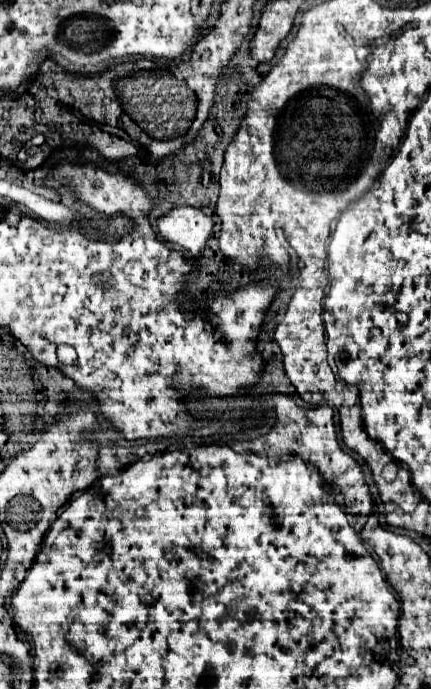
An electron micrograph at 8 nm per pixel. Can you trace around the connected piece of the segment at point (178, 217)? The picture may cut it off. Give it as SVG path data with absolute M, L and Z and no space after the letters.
M176 207L166 217L158 219L156 225L166 241L176 241L176 245L196 255L212 235L214 221L196 207Z

